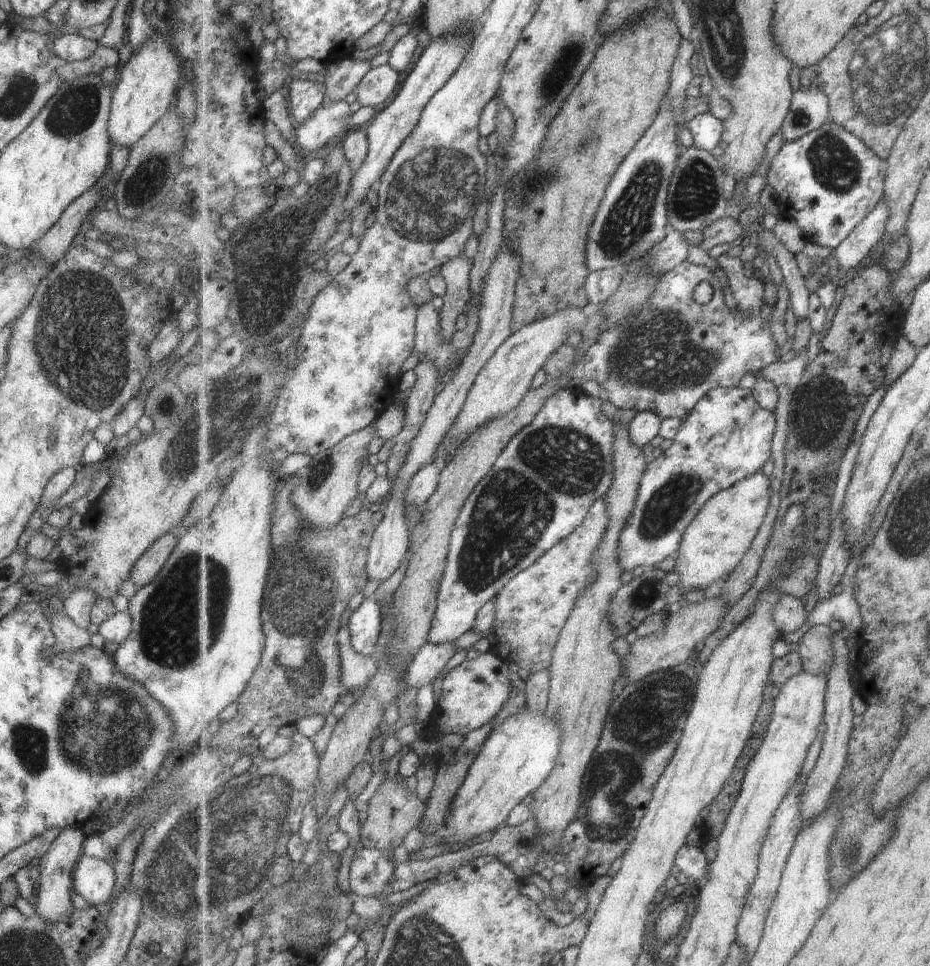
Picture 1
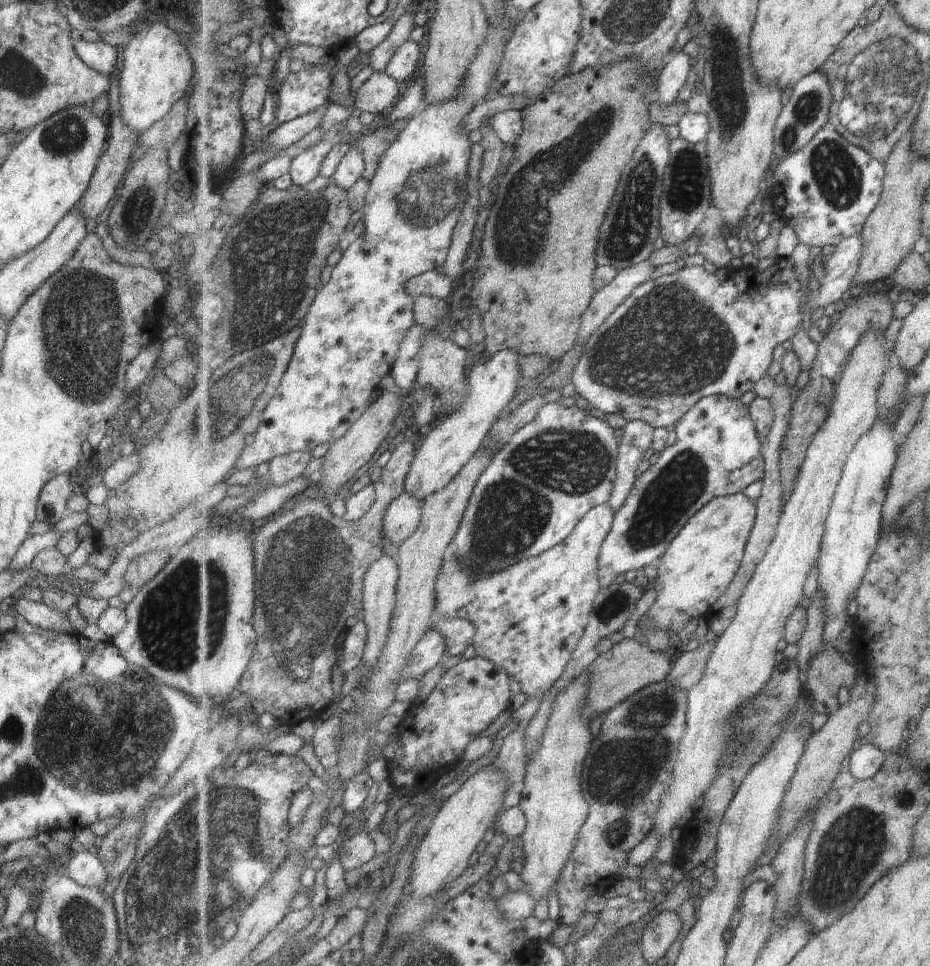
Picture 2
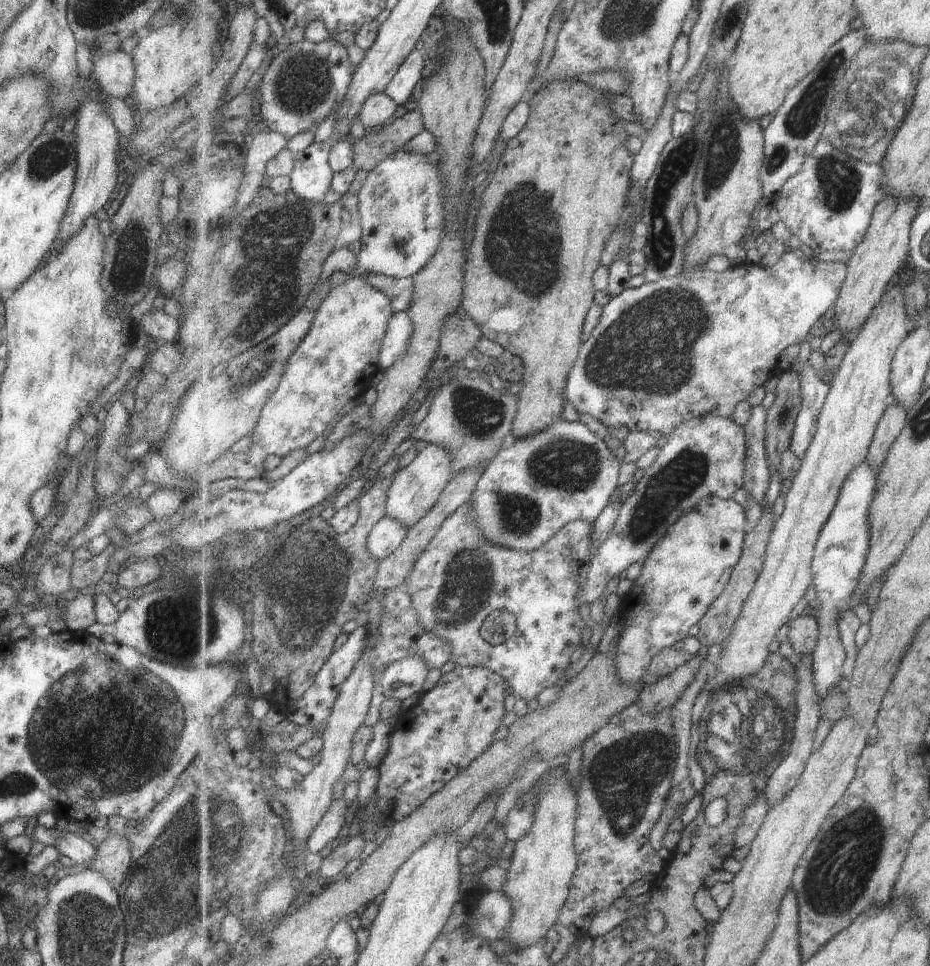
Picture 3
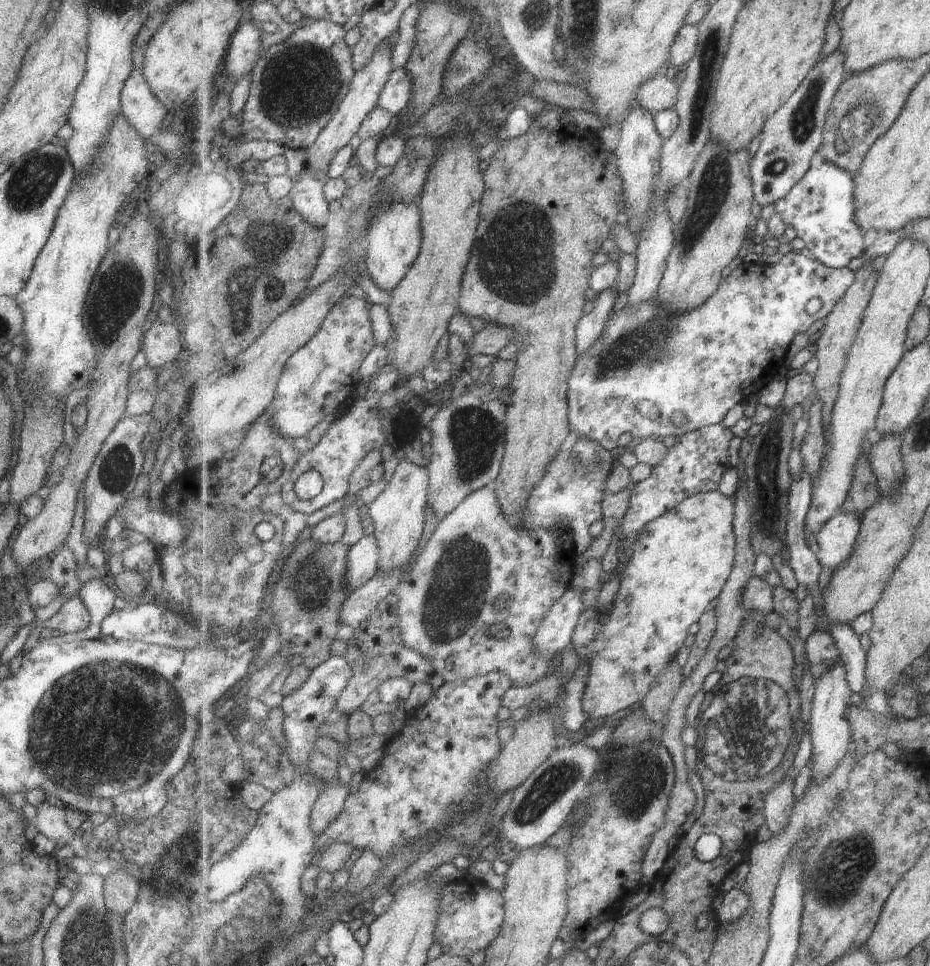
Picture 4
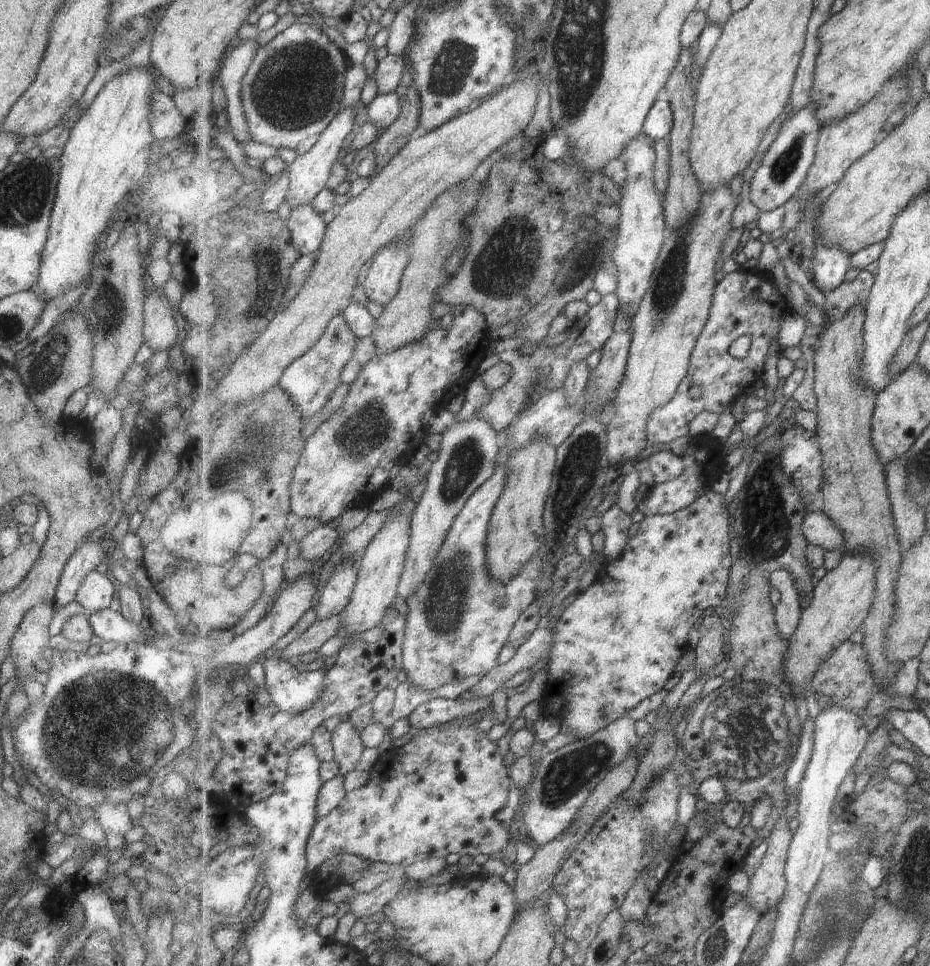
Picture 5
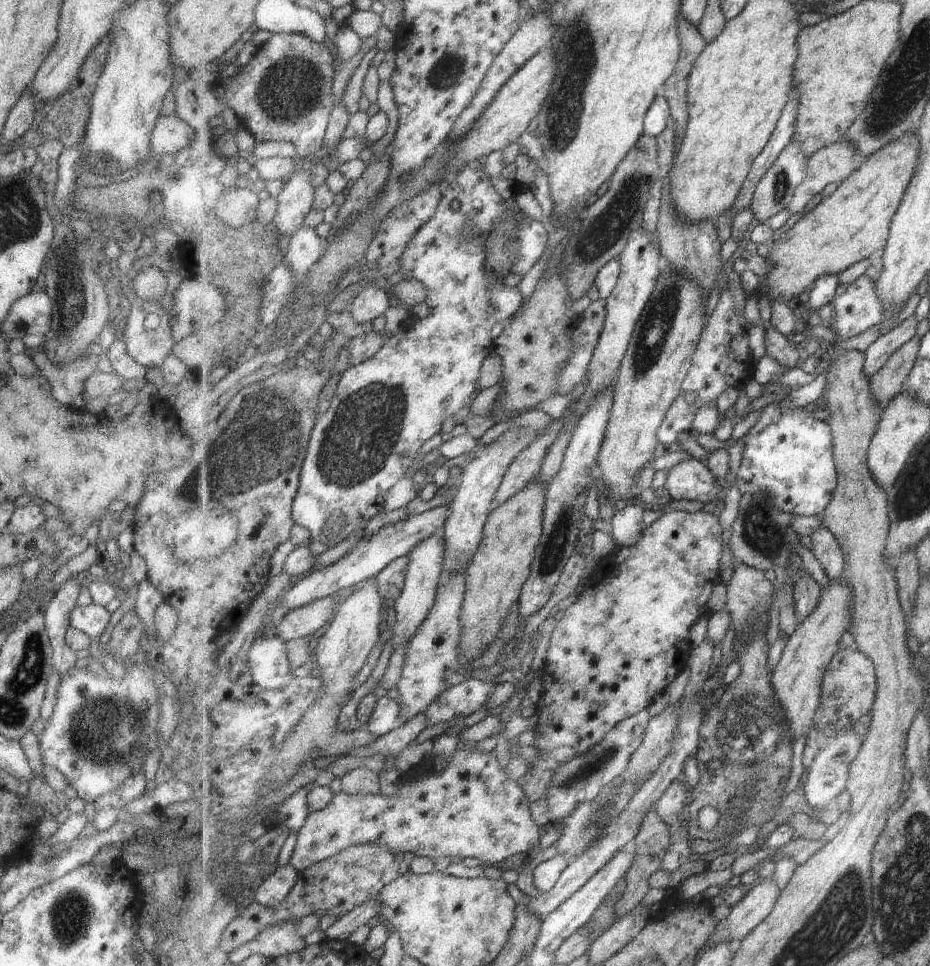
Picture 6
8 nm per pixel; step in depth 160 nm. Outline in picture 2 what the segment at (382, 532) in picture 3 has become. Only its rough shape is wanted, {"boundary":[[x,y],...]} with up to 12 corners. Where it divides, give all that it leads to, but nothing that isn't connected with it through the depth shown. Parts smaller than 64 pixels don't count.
{"boundary":[[407,492],[389,506],[384,536],[399,547],[422,519],[423,500]]}

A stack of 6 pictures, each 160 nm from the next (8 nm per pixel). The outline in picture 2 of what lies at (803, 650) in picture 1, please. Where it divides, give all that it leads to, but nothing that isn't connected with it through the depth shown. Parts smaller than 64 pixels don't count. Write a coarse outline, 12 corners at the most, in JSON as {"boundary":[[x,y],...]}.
{"boundary":[[823,645],[806,686],[819,712],[834,713],[843,686],[851,690],[857,663]]}

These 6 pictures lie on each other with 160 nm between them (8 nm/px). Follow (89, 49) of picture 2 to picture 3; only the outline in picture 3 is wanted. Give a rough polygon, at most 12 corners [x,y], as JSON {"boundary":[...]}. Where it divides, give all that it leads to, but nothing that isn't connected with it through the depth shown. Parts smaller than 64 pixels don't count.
{"boundary":[[105,50],[91,76],[107,95],[129,102],[131,54]]}

